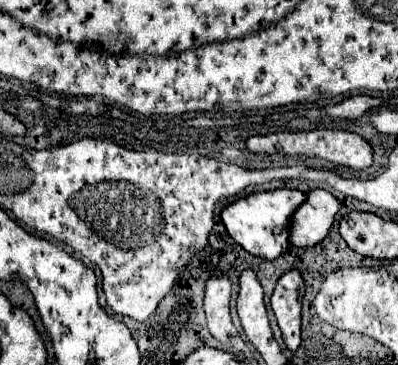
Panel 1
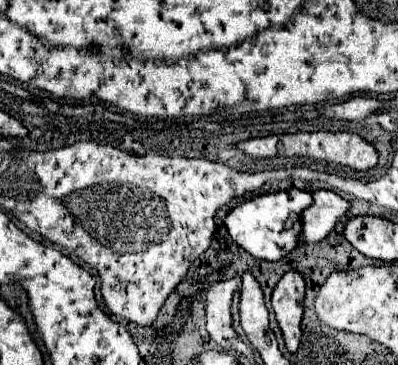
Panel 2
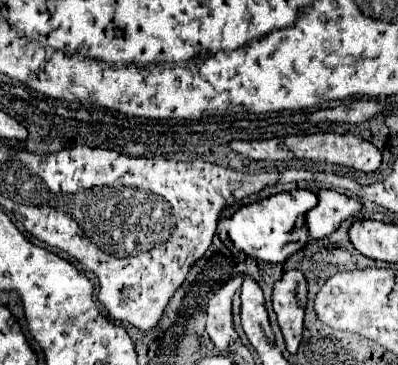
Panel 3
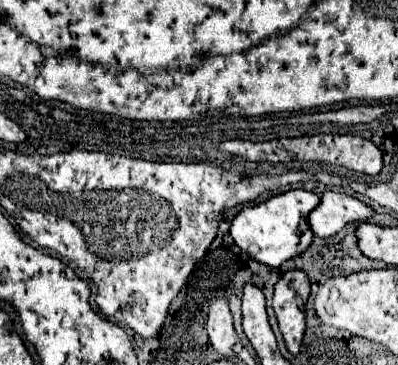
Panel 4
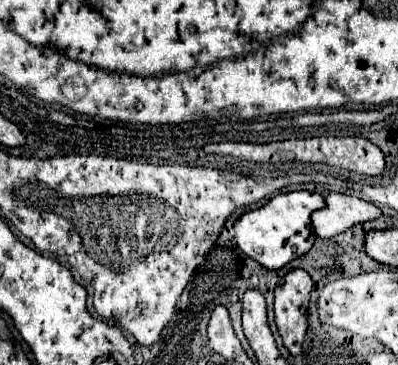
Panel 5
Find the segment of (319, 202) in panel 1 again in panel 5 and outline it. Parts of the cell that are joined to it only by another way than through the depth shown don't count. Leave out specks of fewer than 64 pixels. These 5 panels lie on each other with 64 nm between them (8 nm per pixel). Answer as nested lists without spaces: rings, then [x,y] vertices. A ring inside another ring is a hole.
[[[328,194],[324,198],[324,208],[316,210],[310,220],[314,226],[316,236],[320,238],[332,238],[354,224],[362,224],[368,220],[374,220],[380,216],[380,208],[364,202],[356,196],[346,196],[346,194]]]

